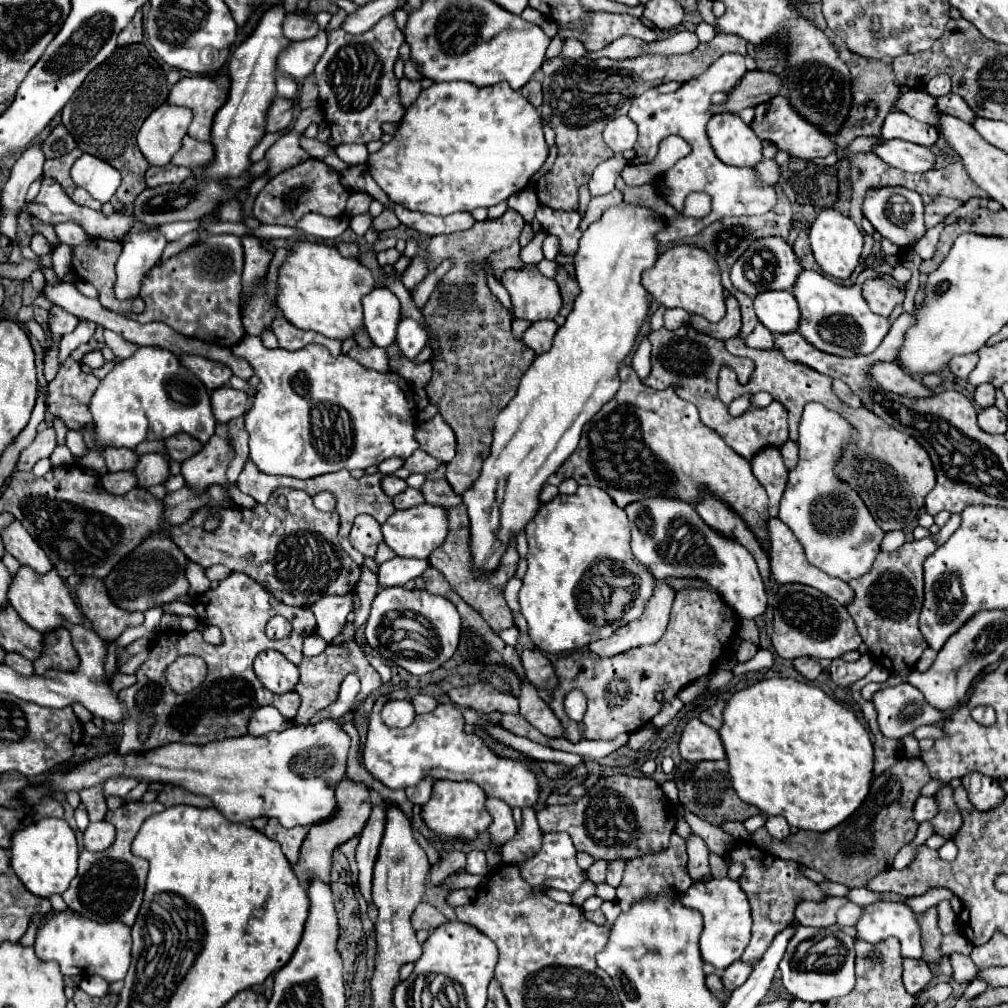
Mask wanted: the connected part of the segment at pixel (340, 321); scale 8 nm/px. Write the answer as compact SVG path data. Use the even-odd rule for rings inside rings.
M299 240L277 272L277 308L299 330L313 330L327 338L345 340L363 324L361 298L375 288L373 274L355 258L339 254L337 246Z

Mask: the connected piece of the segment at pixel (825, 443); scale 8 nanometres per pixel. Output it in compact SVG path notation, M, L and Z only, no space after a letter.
M815 402L805 406L803 418L799 424L799 440L797 440L799 464L795 470L789 472L789 484L781 498L781 510L779 510L779 520L785 522L791 528L791 532L797 536L797 540L803 544L807 560L813 566L827 572L829 576L841 578L845 582L869 572L869 566L873 566L873 558L879 554L879 550L881 550L879 546L885 536L885 532L879 530L879 526L875 524L873 516L869 514L869 510L865 508L865 504L857 496L857 492L851 490L849 486L845 486L833 472L833 466L835 466L843 446L851 440L853 434L855 434L855 430L837 412L825 408L823 404L815 404Z

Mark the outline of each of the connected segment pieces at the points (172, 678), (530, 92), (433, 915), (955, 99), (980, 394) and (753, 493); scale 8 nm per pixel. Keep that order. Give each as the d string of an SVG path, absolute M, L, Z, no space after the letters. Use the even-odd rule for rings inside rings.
M181 656L167 668L167 680L177 694L187 694L197 688L207 674L205 660L199 656Z
M537 80L527 82L527 84L521 88L521 94L523 94L535 108L541 106L541 84L539 84Z
M421 902L417 908L415 908L415 912L413 912L413 916L411 916L411 924L413 924L413 928L415 930L425 930L425 928L431 928L431 930L435 930L437 926L441 926L443 922L447 922L447 918L437 910L437 908L433 908L431 904L427 904L427 902Z
M957 94L941 96L941 98L937 98L937 104L939 104L939 110L941 110L941 112L945 112L945 114L949 114L949 116L955 116L955 118L959 118L959 120L963 120L963 122L973 124L975 118L977 118L977 114L975 114L975 112L965 104L965 100L963 100L961 96L957 96Z
M981 384L975 388L975 394L973 394L973 400L981 406L981 408L989 408L995 404L995 388L989 386L989 384Z
M621 366L619 378L621 388L617 394L585 424L577 450L555 476L549 476L547 484L559 486L565 478L575 478L579 484L607 490L621 508L655 496L677 498L695 506L703 500L703 492L709 492L737 510L763 550L769 550L767 522L771 516L767 512L767 494L753 476L751 464L729 450L715 430L705 428L697 408L681 400L673 390L657 392L645 386L631 366Z

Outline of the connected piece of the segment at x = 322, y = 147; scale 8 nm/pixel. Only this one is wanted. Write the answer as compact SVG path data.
M301 136L301 148L307 150L313 158L323 158L325 154L333 152L327 144L321 144L319 140L309 140L309 138L305 138L305 136Z

